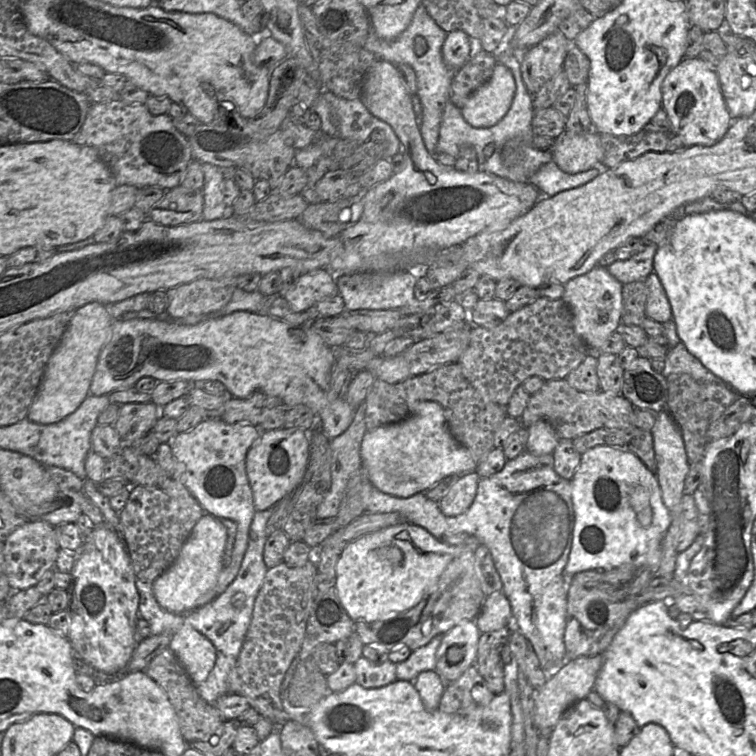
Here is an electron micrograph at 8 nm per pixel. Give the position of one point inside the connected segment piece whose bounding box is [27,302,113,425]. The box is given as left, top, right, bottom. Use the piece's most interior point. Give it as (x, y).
(65, 384)

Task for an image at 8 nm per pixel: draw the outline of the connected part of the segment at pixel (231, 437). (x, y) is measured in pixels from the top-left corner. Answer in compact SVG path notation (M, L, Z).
M208 418L192 430L177 434L166 442L182 471L182 482L205 513L219 519L230 519L237 524L231 561L217 578L216 596L222 594L236 578L248 546L249 530L256 509L246 472L246 456L260 435L258 427L249 423L229 424L220 418Z

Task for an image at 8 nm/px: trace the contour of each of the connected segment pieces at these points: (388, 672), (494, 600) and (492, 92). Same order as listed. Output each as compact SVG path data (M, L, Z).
M361 656L355 663L356 683L364 688L379 688L397 680L396 665L391 661L375 664Z
M495 592L486 596L474 621L481 633L497 631L512 622L512 609L505 594Z
M498 63L490 79L475 90L461 114L475 128L488 128L498 123L511 107L516 84L511 70Z

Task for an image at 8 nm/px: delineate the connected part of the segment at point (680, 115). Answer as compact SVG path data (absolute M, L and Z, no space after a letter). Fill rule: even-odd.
M685 57L662 82L662 108L668 115L673 134L678 135L688 147L716 144L725 136L733 121L726 107L715 68L700 57Z

